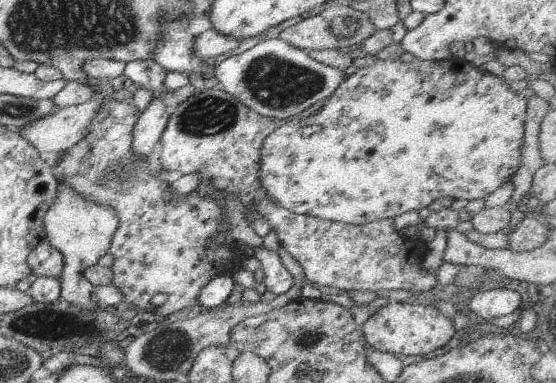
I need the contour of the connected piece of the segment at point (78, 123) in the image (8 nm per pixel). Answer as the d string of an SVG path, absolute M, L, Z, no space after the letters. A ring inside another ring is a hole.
M94 97L79 105L66 108L54 108L46 115L36 120L31 120L28 124L22 125L18 134L29 142L40 154L41 157L50 157L58 152L68 150L75 145L89 131L92 117L96 114L101 103L101 98Z

